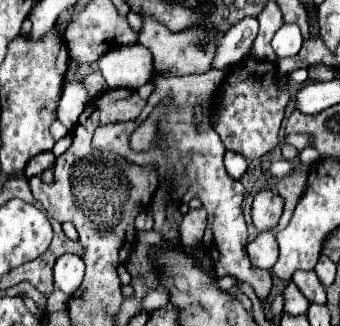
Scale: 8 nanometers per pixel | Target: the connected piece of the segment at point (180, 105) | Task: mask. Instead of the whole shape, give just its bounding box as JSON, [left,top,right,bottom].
[92,69,272,299]

